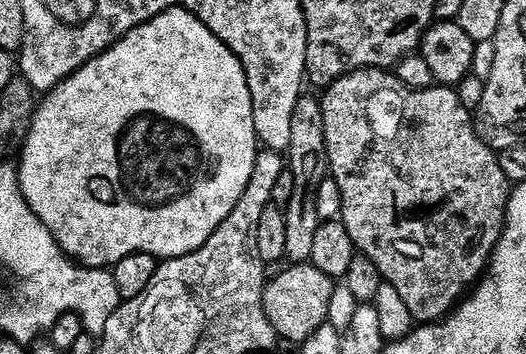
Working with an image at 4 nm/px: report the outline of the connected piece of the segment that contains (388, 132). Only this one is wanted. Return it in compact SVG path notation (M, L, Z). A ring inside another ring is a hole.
M352 68L349 72L343 72L322 89L319 105L321 120L325 122L326 167L329 175L337 182L337 190L341 190L338 219L343 221L345 230L349 230L349 238L356 253L369 258L369 262L377 266L382 283L397 290L397 294L405 301L405 306L409 306L412 321L434 322L446 316L456 307L460 297L482 277L499 235L503 233L503 211L507 209L509 181L501 170L496 149L491 149L479 137L479 132L471 121L472 113L461 106L461 98L457 98L454 87L434 83L429 88L410 88L405 86L405 82L401 82L401 78L395 76L394 71L385 68Z

